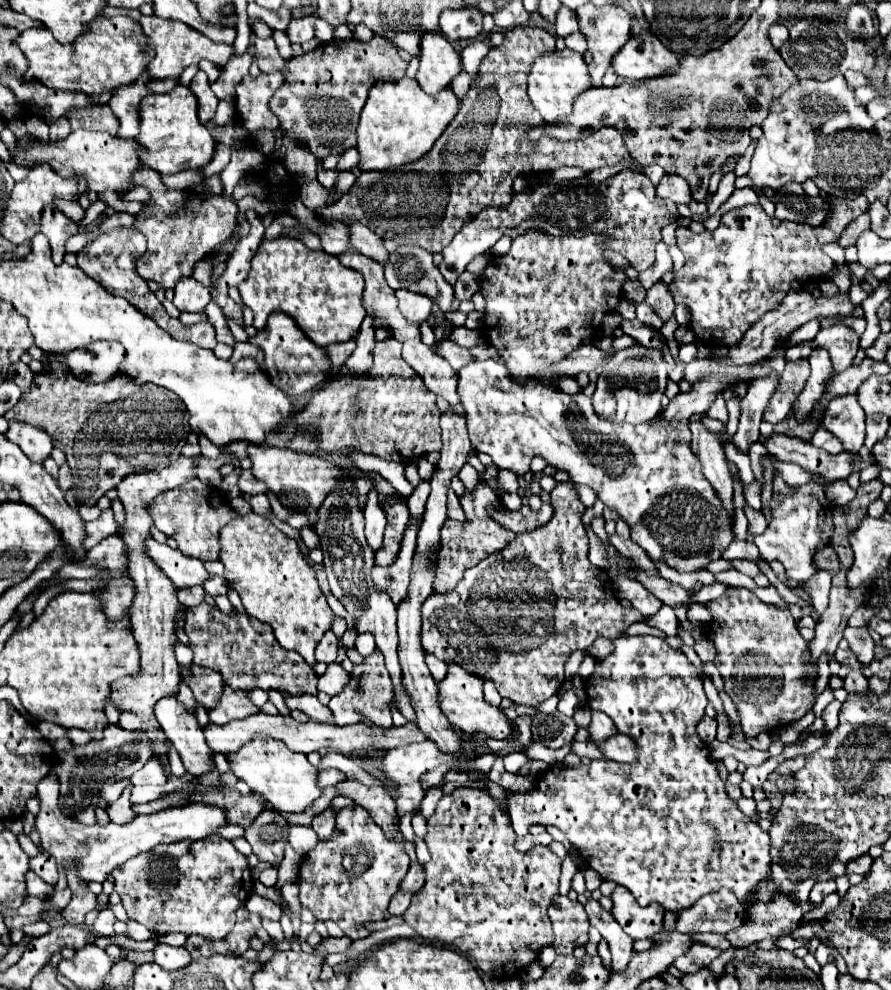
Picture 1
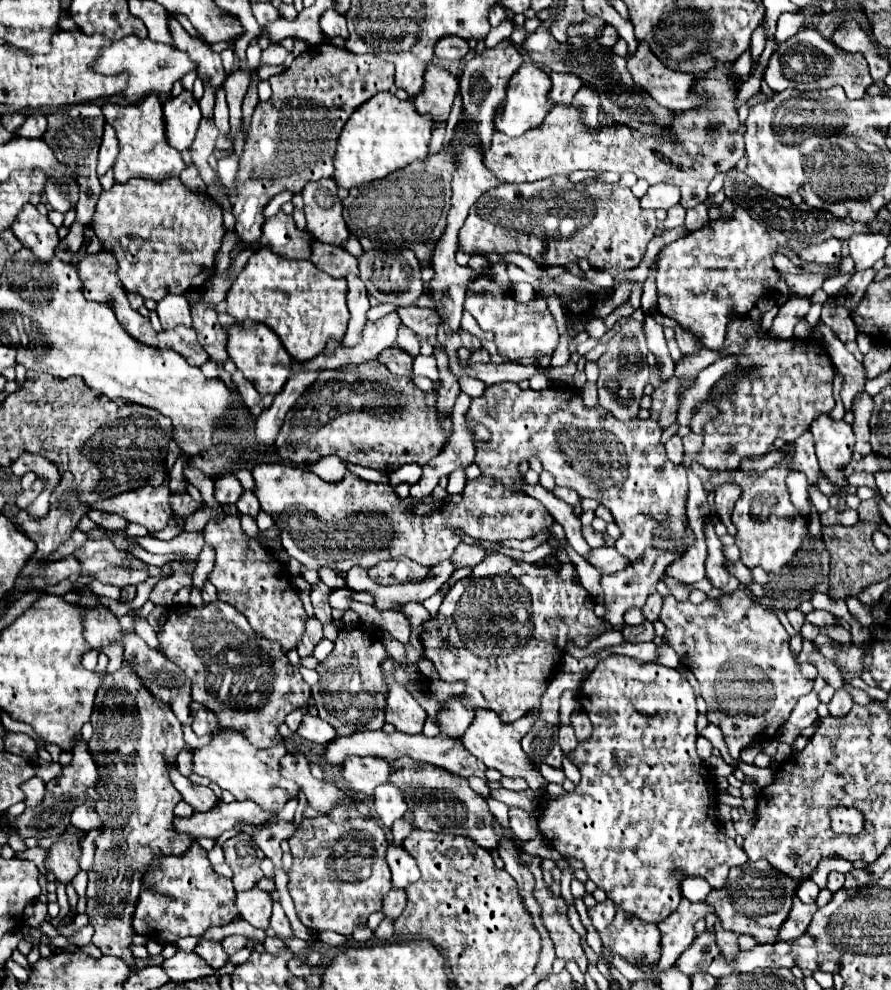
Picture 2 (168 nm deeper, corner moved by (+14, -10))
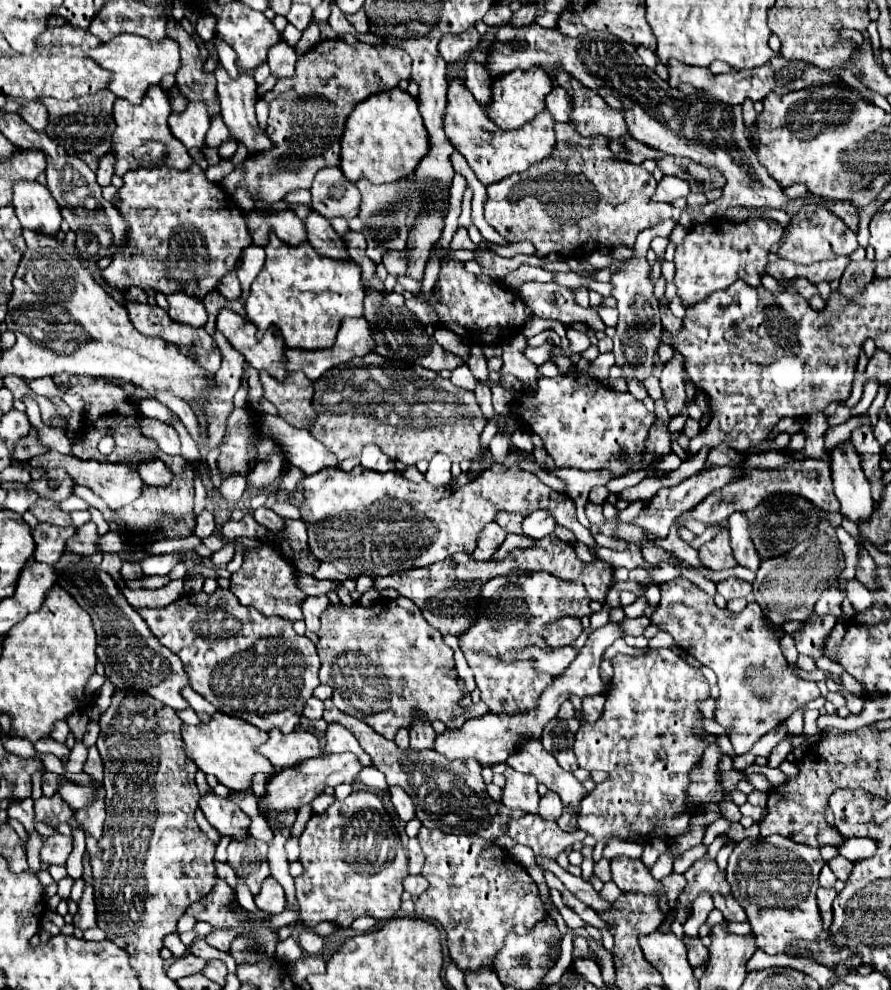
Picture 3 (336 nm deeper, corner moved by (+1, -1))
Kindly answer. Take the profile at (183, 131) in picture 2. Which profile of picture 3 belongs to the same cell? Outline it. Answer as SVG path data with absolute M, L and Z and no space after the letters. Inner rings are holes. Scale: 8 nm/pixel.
M190 101L188 109L184 113L172 113L168 119L172 135L184 143L184 147L192 149L204 147L204 137L206 131L210 129L208 113L206 113L206 103L202 101Z

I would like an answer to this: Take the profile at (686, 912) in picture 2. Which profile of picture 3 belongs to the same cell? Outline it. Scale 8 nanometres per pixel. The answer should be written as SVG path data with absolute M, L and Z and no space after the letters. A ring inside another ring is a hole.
M702 857L698 859L686 873L684 873L688 885L684 889L684 893L680 895L680 907L678 907L678 917L674 917L672 923L672 931L682 937L682 927L686 923L686 905L692 903L698 893L708 891L708 893L722 893L722 895L730 895L730 883L726 881L726 871L720 871L716 861L710 857Z

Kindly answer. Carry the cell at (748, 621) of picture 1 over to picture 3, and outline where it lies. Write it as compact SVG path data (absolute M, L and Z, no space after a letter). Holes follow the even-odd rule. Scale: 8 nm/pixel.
M678 577L678 579L674 579L674 581L670 581L670 583L664 583L664 585L660 585L660 591L662 591L662 601L660 601L660 607L654 611L654 615L652 615L652 623L654 625L658 625L660 629L664 629L664 631L668 631L674 639L676 639L676 645L678 647L682 647L684 651L688 651L692 657L696 657L702 665L706 665L706 667L710 667L714 673L716 673L716 677L718 677L718 687L720 687L720 697L716 699L716 709L714 709L714 721L718 721L722 727L724 727L724 733L728 735L728 739L730 739L730 743L732 743L732 747L734 747L734 751L736 751L736 755L744 755L744 753L748 753L750 749L752 749L752 745L764 735L764 733L768 733L770 729L774 729L774 727L778 727L780 723L784 723L800 705L804 705L804 703L808 703L808 701L814 701L814 699L818 699L820 697L820 689L818 689L818 685L816 683L812 683L812 681L802 681L798 675L794 675L794 671L792 671L792 665L786 661L786 657L782 655L782 651L780 651L780 641L778 641L778 637L764 625L764 615L762 615L762 609L760 609L760 605L758 603L748 603L746 605L746 609L744 611L740 611L740 613L732 613L732 611L728 611L728 609L720 609L720 607L716 607L716 603L714 603L714 599L712 597L708 597L702 589L698 589L694 583L690 583L688 579L684 579L684 577Z

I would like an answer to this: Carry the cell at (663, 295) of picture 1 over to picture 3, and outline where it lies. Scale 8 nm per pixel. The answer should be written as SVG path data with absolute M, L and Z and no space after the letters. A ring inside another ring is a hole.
M676 353L674 359L662 367L662 373L660 373L660 387L662 387L664 399L666 399L666 409L668 409L670 417L680 415L688 401L682 377L684 377L684 361Z

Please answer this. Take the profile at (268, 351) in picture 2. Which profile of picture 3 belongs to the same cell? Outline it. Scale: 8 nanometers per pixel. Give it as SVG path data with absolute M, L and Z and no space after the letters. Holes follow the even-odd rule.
M220 309L216 317L216 329L230 341L236 351L244 355L244 359L254 369L264 369L276 379L286 375L286 345L276 327L270 327L258 335L254 323L246 321L232 309Z

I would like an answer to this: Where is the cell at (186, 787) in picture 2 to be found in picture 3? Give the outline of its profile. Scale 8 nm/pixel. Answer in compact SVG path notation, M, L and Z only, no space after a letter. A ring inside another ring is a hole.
M214 793L204 795L200 799L200 809L204 811L208 823L220 833L220 837L244 841L250 835L250 817L240 811L232 799L224 799Z

